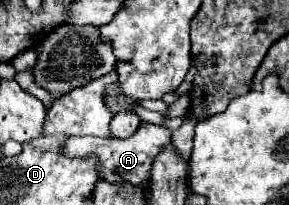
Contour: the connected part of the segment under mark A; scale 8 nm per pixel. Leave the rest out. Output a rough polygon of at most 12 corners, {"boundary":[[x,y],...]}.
{"boundary":[[143,123],[127,139],[67,139],[63,153],[93,153],[101,179],[147,187],[151,163],[171,141]]}

